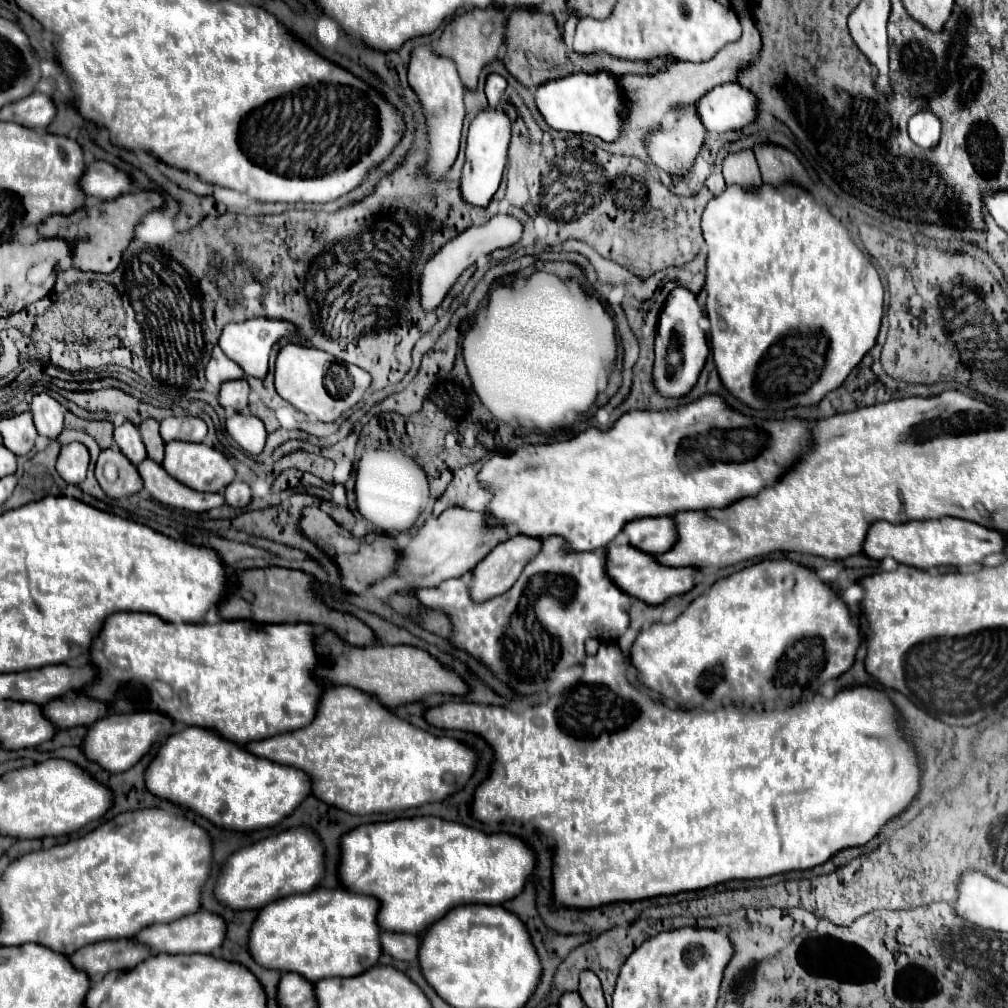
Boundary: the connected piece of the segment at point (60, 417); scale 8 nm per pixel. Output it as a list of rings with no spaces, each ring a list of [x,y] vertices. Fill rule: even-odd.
[[[38,394],[32,400],[30,412],[40,436],[58,438],[58,434],[62,432],[62,422],[64,422],[64,412],[62,412],[60,402],[56,402],[48,394]]]

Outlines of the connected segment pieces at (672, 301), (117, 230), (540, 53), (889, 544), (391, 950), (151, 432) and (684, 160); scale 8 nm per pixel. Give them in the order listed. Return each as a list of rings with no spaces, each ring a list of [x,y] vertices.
[[[678,286],[670,292],[658,320],[656,360],[654,360],[654,370],[652,370],[656,392],[664,398],[682,398],[698,382],[700,370],[708,356],[708,342],[702,328],[698,326],[700,316],[702,316],[702,310],[696,302],[696,296],[690,294],[690,290],[682,290]]]
[[[130,192],[124,196],[118,196],[116,200],[108,202],[94,202],[88,204],[70,216],[50,216],[44,224],[38,226],[38,232],[42,238],[64,238],[72,246],[72,260],[78,270],[92,270],[100,274],[110,274],[122,258],[122,252],[126,250],[128,242],[134,236],[134,226],[142,220],[146,212],[160,210],[164,206],[164,200],[158,192]]]
[[[518,8],[508,14],[504,44],[506,44],[506,56],[502,58],[502,62],[506,70],[526,88],[540,86],[542,82],[548,82],[548,80],[566,78],[576,72],[594,72],[598,66],[604,66],[608,72],[616,76],[616,74],[652,74],[652,72],[658,72],[664,64],[670,64],[666,60],[636,64],[636,62],[618,62],[616,58],[606,58],[606,54],[594,54],[590,58],[574,54],[574,50],[570,50],[564,44],[562,36],[558,34],[556,22],[550,14],[536,14],[526,8]]]
[[[940,518],[940,520],[926,520],[926,522],[906,522],[906,524],[890,524],[890,522],[876,522],[870,526],[862,554],[872,560],[884,560],[892,556],[896,562],[914,566],[920,570],[930,570],[938,566],[970,566],[982,562],[988,554],[996,554],[1004,550],[1004,534],[994,532],[974,522],[958,520],[958,518]]]
[[[382,932],[380,944],[382,944],[382,952],[388,954],[388,956],[392,956],[394,960],[412,962],[412,960],[416,960],[420,938],[418,936],[412,936],[412,934]]]
[[[144,420],[138,430],[142,434],[142,440],[144,440],[144,446],[146,446],[146,452],[148,452],[148,458],[154,460],[154,462],[162,462],[164,460],[164,440],[160,438],[160,432],[158,432],[160,424],[158,420]]]
[[[688,104],[680,110],[674,126],[658,128],[644,140],[650,160],[666,170],[682,172],[688,166],[688,172],[706,140],[706,128],[700,122],[696,106]]]

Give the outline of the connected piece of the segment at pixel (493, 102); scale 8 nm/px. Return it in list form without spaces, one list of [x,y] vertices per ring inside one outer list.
[[[490,74],[486,80],[486,98],[488,98],[490,108],[496,108],[500,104],[500,100],[502,100],[500,96],[504,90],[506,90],[506,80],[498,74]]]

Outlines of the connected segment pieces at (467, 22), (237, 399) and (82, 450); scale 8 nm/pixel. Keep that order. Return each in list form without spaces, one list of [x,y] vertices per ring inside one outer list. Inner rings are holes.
[[[490,6],[488,10],[474,8],[474,10],[466,12],[464,16],[458,16],[454,22],[450,22],[444,28],[438,44],[434,46],[434,54],[454,60],[458,76],[462,78],[462,84],[466,90],[476,90],[482,68],[500,56],[504,18],[506,18],[506,12],[500,8],[494,8],[494,6]]]
[[[238,380],[238,382],[224,382],[220,386],[220,394],[218,394],[218,402],[224,410],[234,410],[234,412],[244,412],[248,406],[248,392],[250,386],[246,380]]]
[[[72,442],[62,446],[62,452],[56,462],[58,474],[70,482],[70,484],[80,484],[86,478],[88,470],[88,450],[80,442]]]

